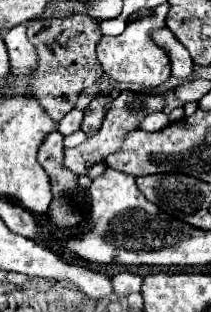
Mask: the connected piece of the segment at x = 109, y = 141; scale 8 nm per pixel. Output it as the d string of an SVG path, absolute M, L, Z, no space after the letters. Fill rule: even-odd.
M120 91L120 95L112 101L100 131L96 135L92 135L90 139L86 139L82 145L78 145L74 149L66 149L64 165L78 175L86 175L92 165L96 165L98 161L104 161L108 155L116 153L122 147L126 135L134 129L140 129L140 123L144 121L146 115L150 115L154 111L162 111L164 105L166 105L164 95L144 95L144 93L134 93L134 91Z

